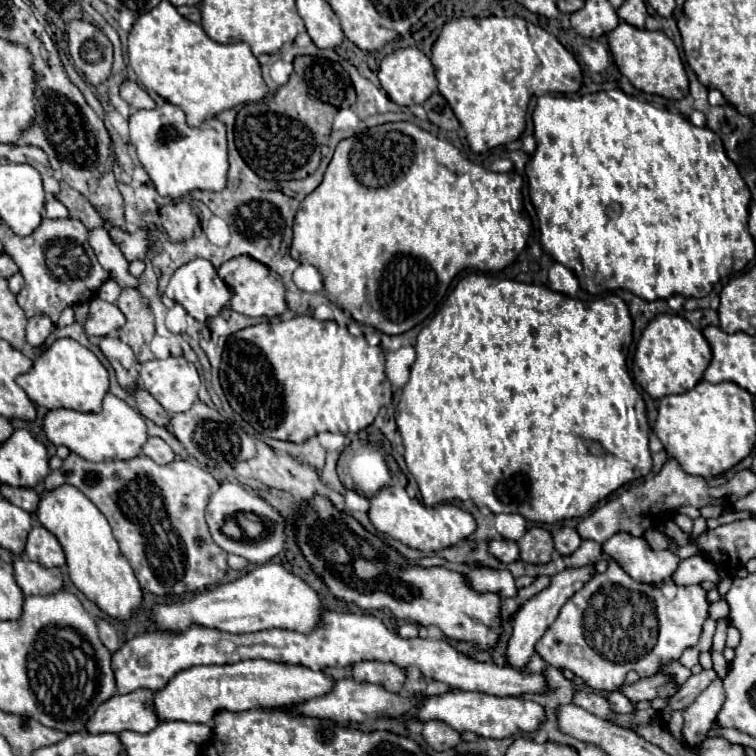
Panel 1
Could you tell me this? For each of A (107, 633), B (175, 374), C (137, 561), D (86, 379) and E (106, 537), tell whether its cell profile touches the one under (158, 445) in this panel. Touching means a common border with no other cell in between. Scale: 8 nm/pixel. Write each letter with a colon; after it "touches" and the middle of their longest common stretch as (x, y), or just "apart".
A: apart
B: apart
C: touches (155, 461)
D: apart
E: apart

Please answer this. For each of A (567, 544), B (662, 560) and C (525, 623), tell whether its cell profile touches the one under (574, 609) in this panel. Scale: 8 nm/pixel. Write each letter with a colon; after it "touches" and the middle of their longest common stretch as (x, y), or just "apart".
A: apart
B: touches (635, 579)
C: touches (559, 612)

